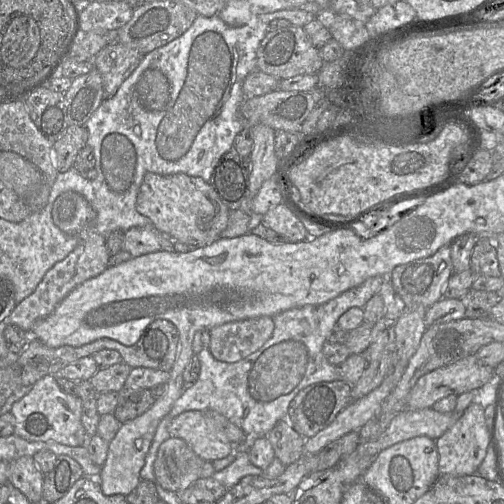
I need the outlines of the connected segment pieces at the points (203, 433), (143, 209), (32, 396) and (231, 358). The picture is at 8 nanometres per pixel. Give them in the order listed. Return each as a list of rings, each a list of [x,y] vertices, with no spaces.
[[[185,411],[171,421],[170,437],[184,440],[203,460],[213,462],[227,457],[233,452],[229,442],[222,442],[207,427],[200,411]]]
[[[147,173],[137,195],[136,209],[163,235],[192,248],[209,245],[220,238],[227,227],[230,213],[208,181],[184,173]]]
[[[56,375],[39,379],[27,395],[13,404],[10,412],[15,417],[14,434],[27,441],[54,441],[71,447],[86,445],[88,436],[81,422],[82,399],[63,392]]]
[[[271,316],[226,322],[209,330],[209,351],[221,362],[235,363],[260,349],[272,336]]]

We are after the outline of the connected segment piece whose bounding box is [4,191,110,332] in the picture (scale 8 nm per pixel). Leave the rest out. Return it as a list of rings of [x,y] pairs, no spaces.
[[[66,191],[52,204],[51,216],[54,224],[64,233],[76,236],[79,242],[75,249],[63,260],[57,262],[44,275],[36,289],[28,297],[16,304],[4,324],[12,324],[25,332],[31,332],[39,320],[50,315],[57,305],[76,287],[94,278],[109,267],[109,251],[106,237],[95,229],[96,212],[81,194]]]

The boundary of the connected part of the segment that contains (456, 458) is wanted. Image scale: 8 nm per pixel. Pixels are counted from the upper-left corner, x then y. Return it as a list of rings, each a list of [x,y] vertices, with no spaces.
[[[472,402],[455,424],[434,441],[439,455],[440,475],[464,476],[476,474],[488,449],[488,432],[484,408],[477,402]]]

